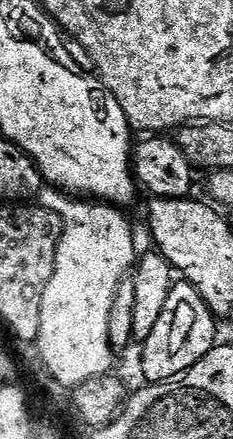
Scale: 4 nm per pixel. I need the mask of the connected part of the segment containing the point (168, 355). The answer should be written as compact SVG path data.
M186 280L176 281L169 292L160 320L154 325L149 338L141 344L146 381L151 384L167 382L193 368L197 360L204 358L217 345L215 325L217 319L197 292L197 288Z

